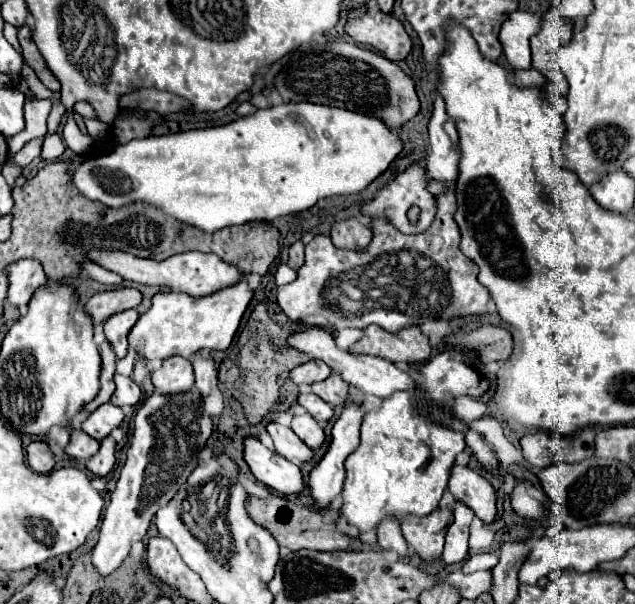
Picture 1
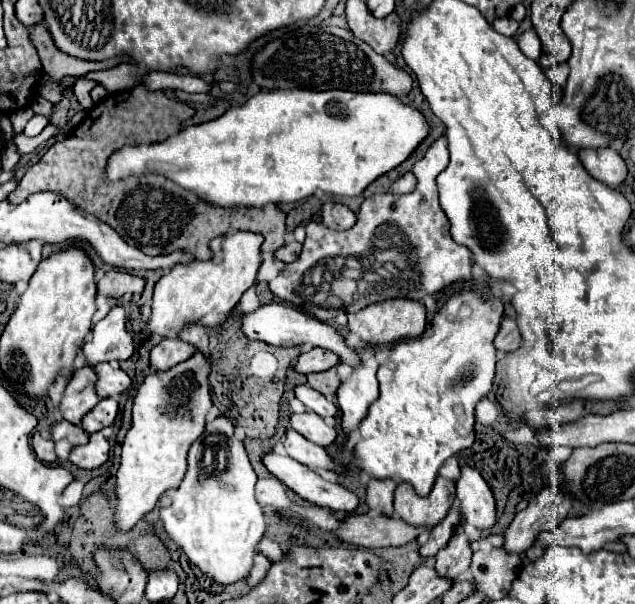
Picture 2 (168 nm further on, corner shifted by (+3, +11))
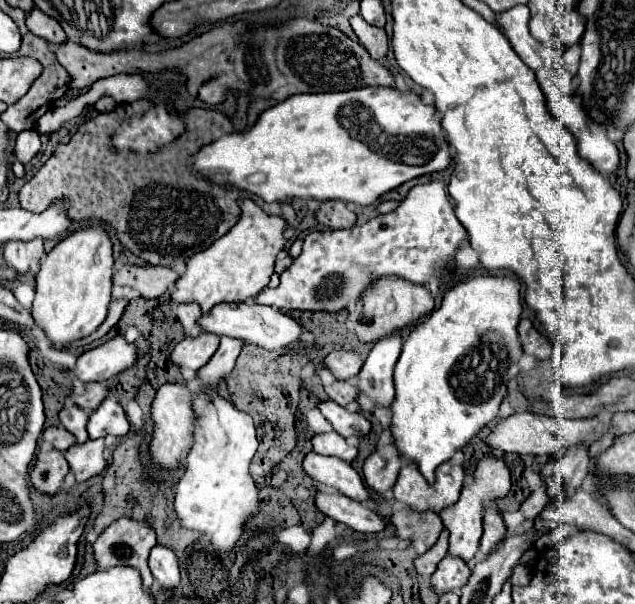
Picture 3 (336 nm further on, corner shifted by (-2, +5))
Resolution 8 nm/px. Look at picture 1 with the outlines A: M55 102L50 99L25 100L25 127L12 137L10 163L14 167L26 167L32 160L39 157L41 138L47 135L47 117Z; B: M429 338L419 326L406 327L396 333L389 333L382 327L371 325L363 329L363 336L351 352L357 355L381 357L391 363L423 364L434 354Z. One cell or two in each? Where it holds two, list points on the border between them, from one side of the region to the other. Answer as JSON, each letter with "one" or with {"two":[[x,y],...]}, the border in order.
{"A":{"two":[[40,138],[34,138],[26,142],[18,150],[12,152]]},"B":"one"}

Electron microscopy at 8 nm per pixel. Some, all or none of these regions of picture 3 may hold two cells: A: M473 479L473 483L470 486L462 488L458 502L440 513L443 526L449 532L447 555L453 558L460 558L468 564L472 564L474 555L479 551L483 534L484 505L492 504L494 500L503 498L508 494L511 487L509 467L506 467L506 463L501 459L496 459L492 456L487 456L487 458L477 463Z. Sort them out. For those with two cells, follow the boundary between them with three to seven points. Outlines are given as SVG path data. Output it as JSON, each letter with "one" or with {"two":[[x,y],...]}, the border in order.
{"A":"one"}

